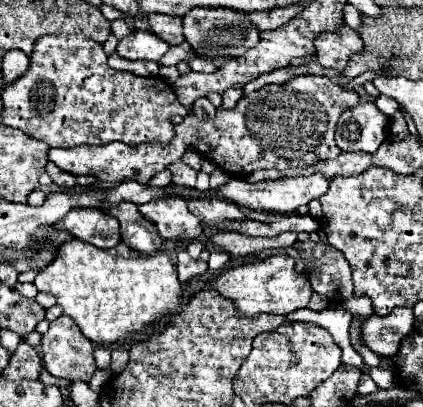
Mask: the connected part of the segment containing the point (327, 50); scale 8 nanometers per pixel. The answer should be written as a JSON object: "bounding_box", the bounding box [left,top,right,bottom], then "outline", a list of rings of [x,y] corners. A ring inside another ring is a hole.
{"bounding_box":[316,25,364,71],"outline":[[[348,25],[340,33],[322,33],[316,39],[316,53],[322,67],[344,71],[352,55],[364,51],[364,41]]]}

